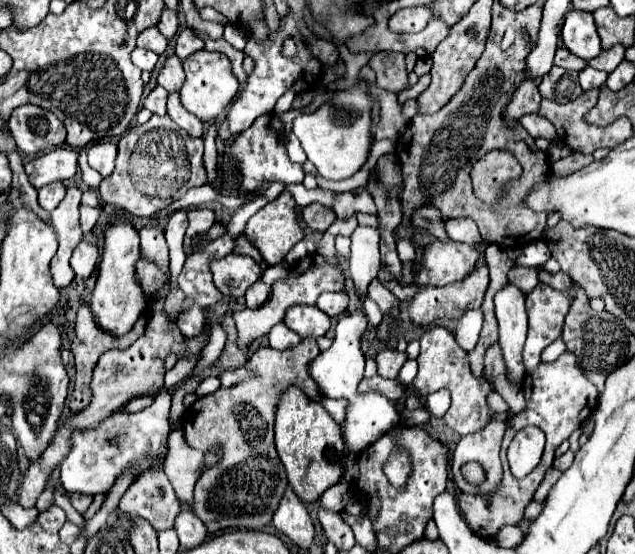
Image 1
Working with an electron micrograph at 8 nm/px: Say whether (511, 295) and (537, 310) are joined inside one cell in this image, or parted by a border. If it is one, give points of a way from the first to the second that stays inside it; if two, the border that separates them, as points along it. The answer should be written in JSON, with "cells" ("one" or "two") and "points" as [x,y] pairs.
{"cells":"two","points":[[526,295],[525,303],[526,312],[528,315],[528,333],[526,336],[526,341],[522,352],[526,375]]}

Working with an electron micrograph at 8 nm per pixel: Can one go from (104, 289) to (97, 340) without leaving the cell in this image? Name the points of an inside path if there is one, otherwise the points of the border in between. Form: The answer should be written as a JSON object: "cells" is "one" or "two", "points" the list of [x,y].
{"cells":"two","points":[[87,303],[91,308],[95,323],[102,330],[115,337],[122,337],[125,333],[131,331],[135,323],[146,314]]}

